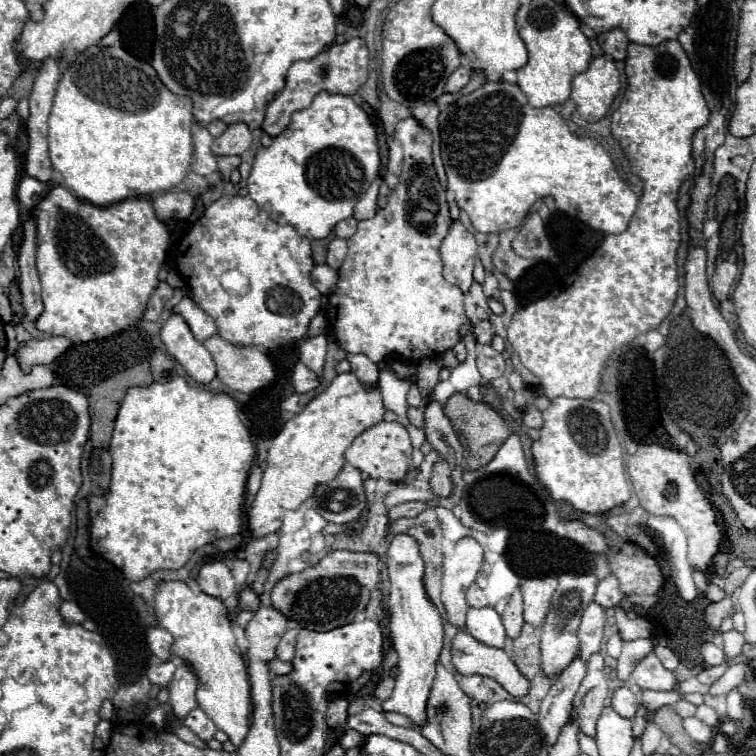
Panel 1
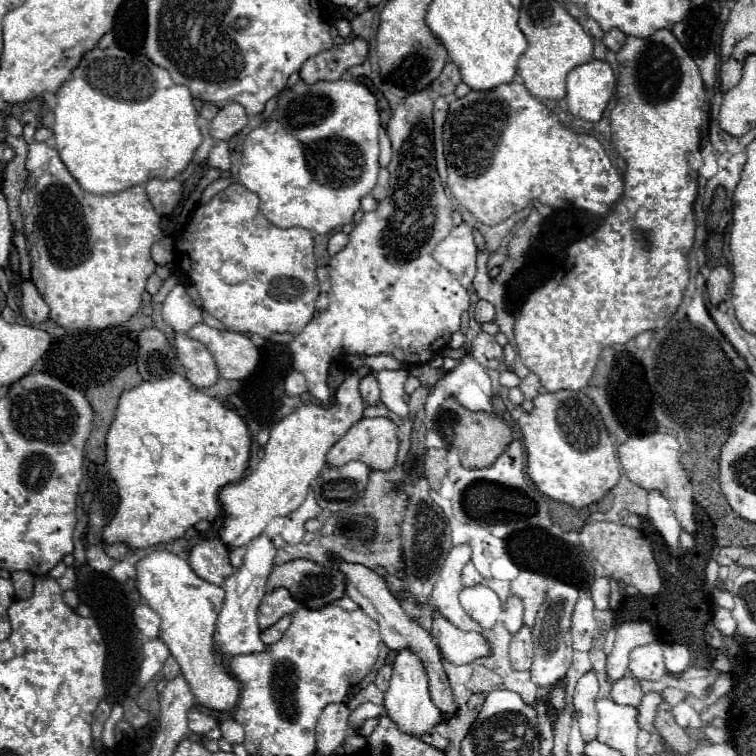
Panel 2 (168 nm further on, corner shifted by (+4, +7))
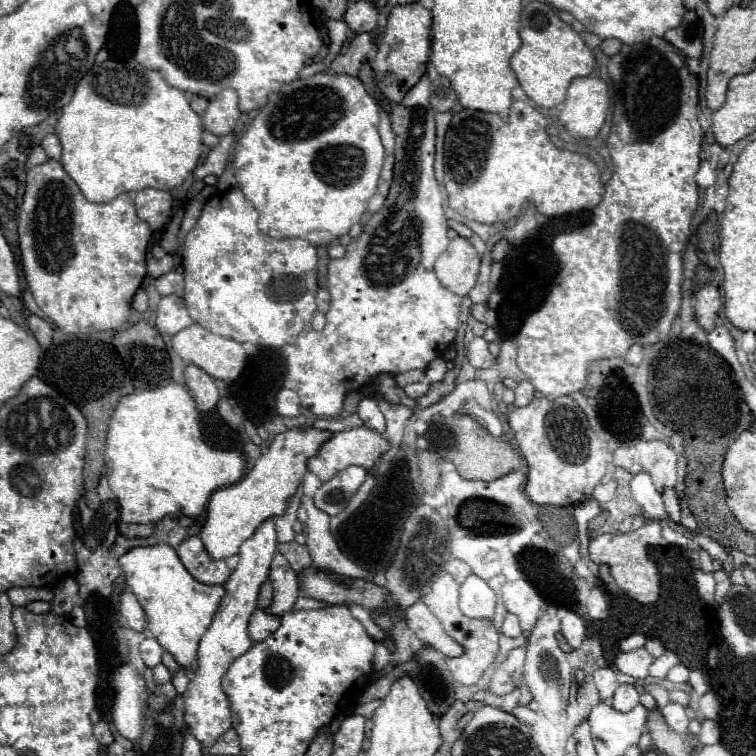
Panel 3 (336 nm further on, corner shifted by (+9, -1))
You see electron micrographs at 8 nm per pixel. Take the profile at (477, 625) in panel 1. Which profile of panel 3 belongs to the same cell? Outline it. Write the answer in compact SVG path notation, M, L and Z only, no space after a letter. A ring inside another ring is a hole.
M471 574L461 584L459 606L465 616L471 618L489 618L493 622L495 616L495 593L483 578Z

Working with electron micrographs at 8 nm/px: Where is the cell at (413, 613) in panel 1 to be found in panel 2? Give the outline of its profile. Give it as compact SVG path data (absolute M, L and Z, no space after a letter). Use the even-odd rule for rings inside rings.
M400 650L394 660L394 672L390 678L390 688L384 694L386 714L396 722L396 726L412 736L422 736L424 732L432 732L440 724L440 710L432 704L428 694L428 674L422 660L412 650Z

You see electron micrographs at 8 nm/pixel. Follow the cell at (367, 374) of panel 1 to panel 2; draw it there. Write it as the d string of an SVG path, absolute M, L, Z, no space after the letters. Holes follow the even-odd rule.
M370 372L370 374L366 374L366 376L360 380L360 394L362 394L362 398L366 400L366 404L376 404L378 396L380 396L376 372Z

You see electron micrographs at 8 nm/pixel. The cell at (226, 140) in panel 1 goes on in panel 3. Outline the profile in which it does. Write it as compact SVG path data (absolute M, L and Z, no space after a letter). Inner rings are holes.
M231 88L221 90L217 96L209 100L207 110L203 112L203 128L211 134L225 136L235 128L241 112L237 106L237 92Z

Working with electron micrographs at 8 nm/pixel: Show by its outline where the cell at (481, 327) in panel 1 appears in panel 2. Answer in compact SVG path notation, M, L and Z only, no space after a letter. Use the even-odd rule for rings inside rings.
M480 300L474 308L474 316L476 316L476 322L478 324L486 324L486 322L492 322L494 320L494 306L490 302L484 302Z

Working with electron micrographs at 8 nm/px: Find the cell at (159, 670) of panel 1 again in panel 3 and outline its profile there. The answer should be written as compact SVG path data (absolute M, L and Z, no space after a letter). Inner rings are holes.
M149 636L141 642L141 658L143 658L145 666L149 666L149 668L157 666L161 662L161 654L163 654L163 648L153 636Z

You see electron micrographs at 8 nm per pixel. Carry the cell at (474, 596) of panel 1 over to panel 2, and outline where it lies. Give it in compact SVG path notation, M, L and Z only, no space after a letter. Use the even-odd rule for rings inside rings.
M472 562L466 564L464 570L462 570L462 584L464 584L464 586L476 586L476 584L480 584L480 582L482 582L482 576L480 576L478 570L474 568L474 564L472 564Z

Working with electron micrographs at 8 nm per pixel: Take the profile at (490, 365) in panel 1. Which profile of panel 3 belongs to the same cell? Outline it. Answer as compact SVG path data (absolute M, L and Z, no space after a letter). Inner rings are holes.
M473 338L467 346L467 360L475 368L491 368L495 364L495 358L491 356L487 342L483 338Z

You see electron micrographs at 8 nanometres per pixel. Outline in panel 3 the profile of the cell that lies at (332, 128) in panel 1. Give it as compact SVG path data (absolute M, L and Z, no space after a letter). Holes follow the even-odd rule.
M319 72L311 78L297 78L295 82L283 84L281 92L271 94L267 104L257 112L257 116L253 118L253 122L249 124L249 128L245 130L245 134L237 140L235 144L235 154L233 154L233 166L235 166L235 178L237 184L241 188L241 192L245 194L245 198L253 204L253 208L259 212L259 230L263 230L265 234L269 234L271 238L305 238L315 246L329 246L333 240L349 234L351 226L355 222L359 222L359 218L363 216L363 212L367 210L367 202L369 198L377 192L377 182L379 182L379 174L383 168L383 158L385 158L385 150L379 138L379 106L377 102L367 94L363 82L355 76L349 74L329 74L329 72Z

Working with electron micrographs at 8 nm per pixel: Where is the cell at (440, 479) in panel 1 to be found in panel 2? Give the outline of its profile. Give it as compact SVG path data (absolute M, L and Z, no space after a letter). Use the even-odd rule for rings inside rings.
M436 448L426 450L426 456L424 456L424 476L430 482L430 488L434 488L434 490L440 488L442 478L446 476L446 468L448 468L446 456L448 456L448 452L444 448L442 450L436 450Z

